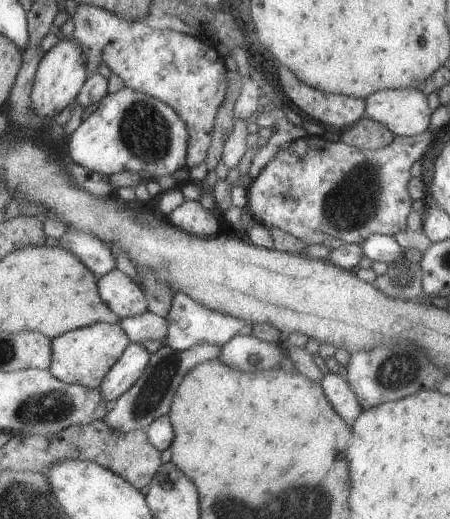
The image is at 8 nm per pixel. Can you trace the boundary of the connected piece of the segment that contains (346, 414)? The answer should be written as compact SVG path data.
M328 373L323 376L320 383L332 408L345 420L347 425L353 425L363 408L349 381L344 380L339 373Z

